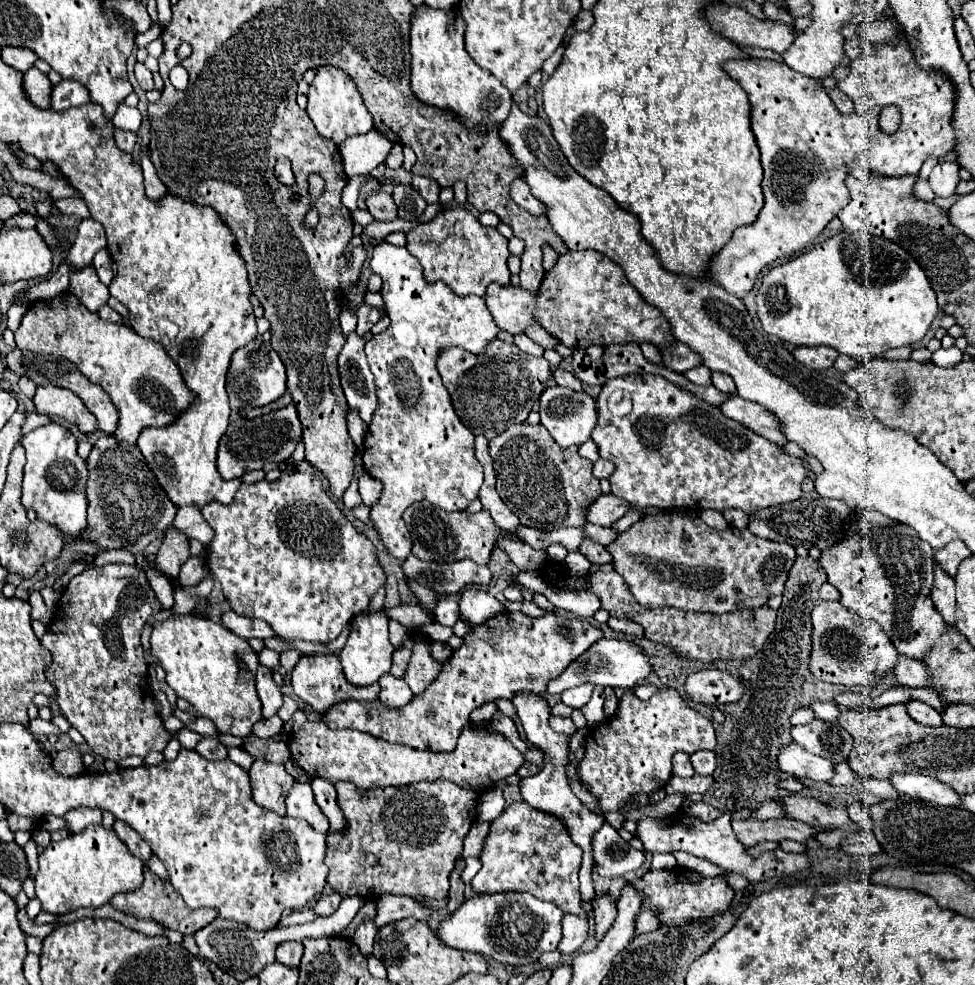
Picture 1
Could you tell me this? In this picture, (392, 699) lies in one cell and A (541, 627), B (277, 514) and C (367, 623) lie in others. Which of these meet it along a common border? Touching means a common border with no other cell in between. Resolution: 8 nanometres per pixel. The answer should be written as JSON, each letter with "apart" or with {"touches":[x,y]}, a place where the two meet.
{"A":{"touches":[395,707]},"B":"apart","C":{"touches":[381,676]}}

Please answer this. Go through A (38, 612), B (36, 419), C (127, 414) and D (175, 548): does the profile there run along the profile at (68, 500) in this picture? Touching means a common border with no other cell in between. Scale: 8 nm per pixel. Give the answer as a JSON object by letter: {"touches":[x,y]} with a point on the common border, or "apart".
{"A":"apart","B":{"touches":[37,427]},"C":"apart","D":"apart"}

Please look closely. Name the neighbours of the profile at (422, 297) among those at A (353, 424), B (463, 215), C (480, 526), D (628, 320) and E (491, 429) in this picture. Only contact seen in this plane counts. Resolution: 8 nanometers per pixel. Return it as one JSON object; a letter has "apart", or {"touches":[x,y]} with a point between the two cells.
{"A":{"touches":[365,436]},"B":{"touches":[441,280]},"C":{"touches":[431,503]},"D":{"touches":[490,314]},"E":{"touches":[445,385]}}

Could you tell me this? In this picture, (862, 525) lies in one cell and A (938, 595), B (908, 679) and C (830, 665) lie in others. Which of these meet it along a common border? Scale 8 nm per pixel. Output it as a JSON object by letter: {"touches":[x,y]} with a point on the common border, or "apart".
{"A":{"touches":[931,598]},"B":{"touches":[910,657]},"C":{"touches":[875,621]}}

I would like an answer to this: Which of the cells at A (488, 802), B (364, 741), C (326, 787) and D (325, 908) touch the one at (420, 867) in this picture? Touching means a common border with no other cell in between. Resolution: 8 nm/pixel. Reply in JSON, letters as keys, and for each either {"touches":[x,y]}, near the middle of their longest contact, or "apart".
{"A":{"touches":[476,807]},"B":{"touches":[408,784]},"C":{"touches":[340,810]},"D":{"touches":[339,894]}}

